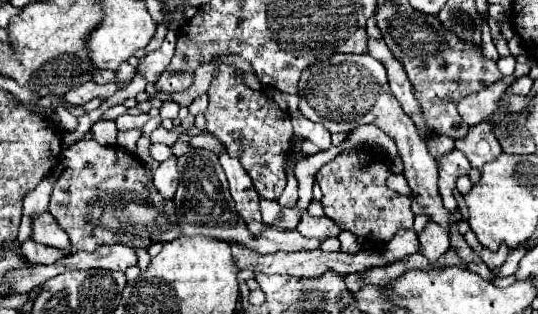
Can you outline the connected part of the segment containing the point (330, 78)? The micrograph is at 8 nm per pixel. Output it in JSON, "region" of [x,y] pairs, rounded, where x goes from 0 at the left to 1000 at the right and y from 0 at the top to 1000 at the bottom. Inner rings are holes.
{"region":[[[621,172],[606,197],[595,197],[587,236],[584,223],[569,223],[558,248],[554,287],[558,357],[580,389],[595,389],[613,420],[651,420],[673,395],[695,395],[710,408],[740,465],[740,490],[751,516],[751,561],[766,611],[773,611],[773,643],[788,656],[788,682],[796,682],[799,701],[822,713],[833,732],[840,688],[822,656],[822,631],[814,624],[810,503],[796,484],[792,446],[781,439],[770,389],[729,299],[717,248],[717,217],[699,185],[684,172]]]}

